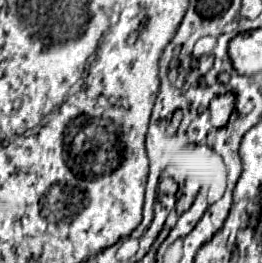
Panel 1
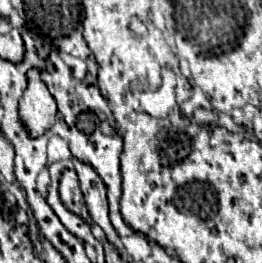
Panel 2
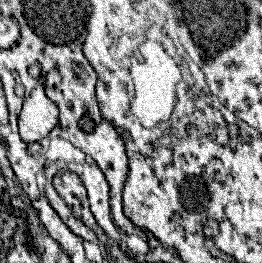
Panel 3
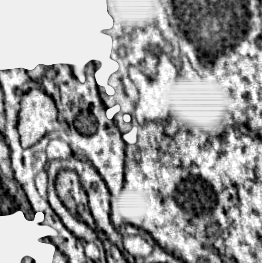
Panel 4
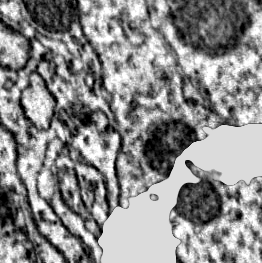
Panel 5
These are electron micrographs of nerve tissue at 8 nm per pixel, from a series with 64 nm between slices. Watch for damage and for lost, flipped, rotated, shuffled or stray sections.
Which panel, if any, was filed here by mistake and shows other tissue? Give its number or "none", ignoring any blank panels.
none

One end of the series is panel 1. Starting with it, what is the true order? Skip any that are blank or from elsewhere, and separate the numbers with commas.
1, 5, 2, 4, 3

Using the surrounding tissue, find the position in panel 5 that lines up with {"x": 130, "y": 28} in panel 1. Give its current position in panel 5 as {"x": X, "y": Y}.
{"x": 131, "y": 28}

